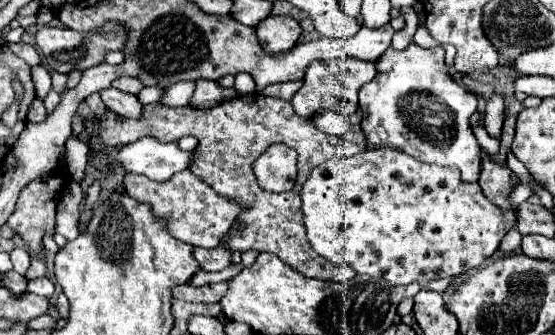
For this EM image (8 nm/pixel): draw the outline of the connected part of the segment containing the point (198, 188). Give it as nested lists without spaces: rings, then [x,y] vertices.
[[[188,170],[178,172],[176,176],[172,176],[172,180],[166,182],[152,182],[146,176],[126,174],[124,186],[134,200],[142,204],[150,204],[152,214],[156,214],[156,218],[160,218],[166,224],[168,232],[174,238],[184,240],[192,246],[216,248],[220,244],[220,238],[232,226],[232,222],[240,212],[240,206],[236,202],[218,196],[212,188],[208,188],[208,184],[198,180]]]

